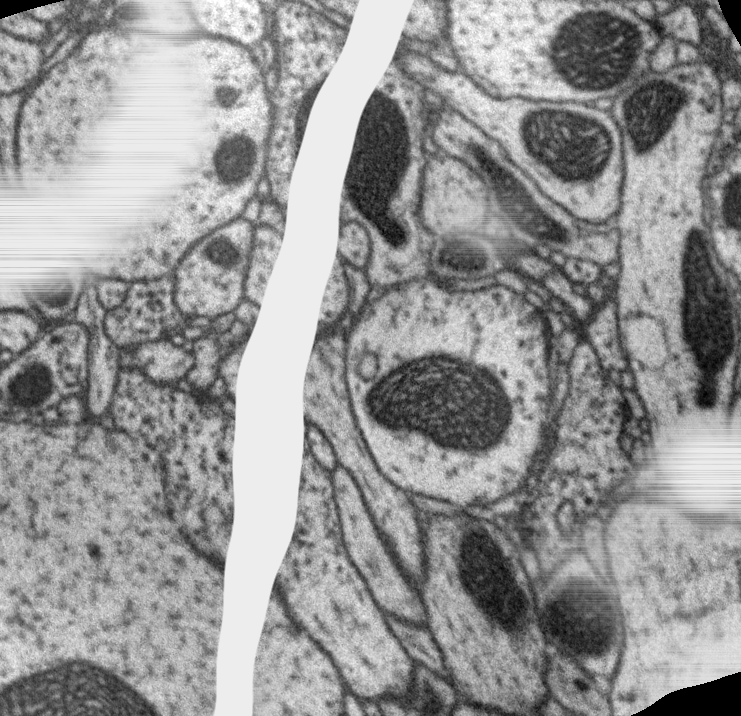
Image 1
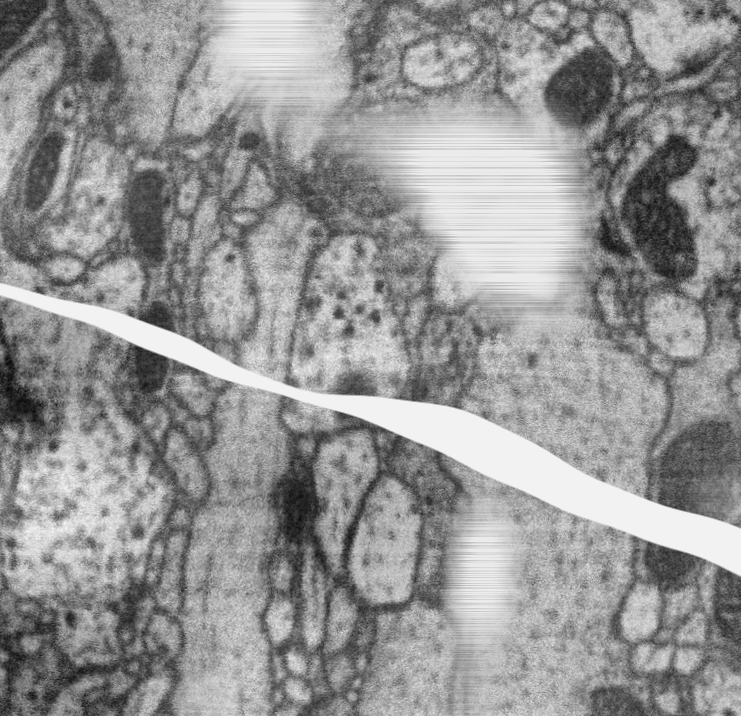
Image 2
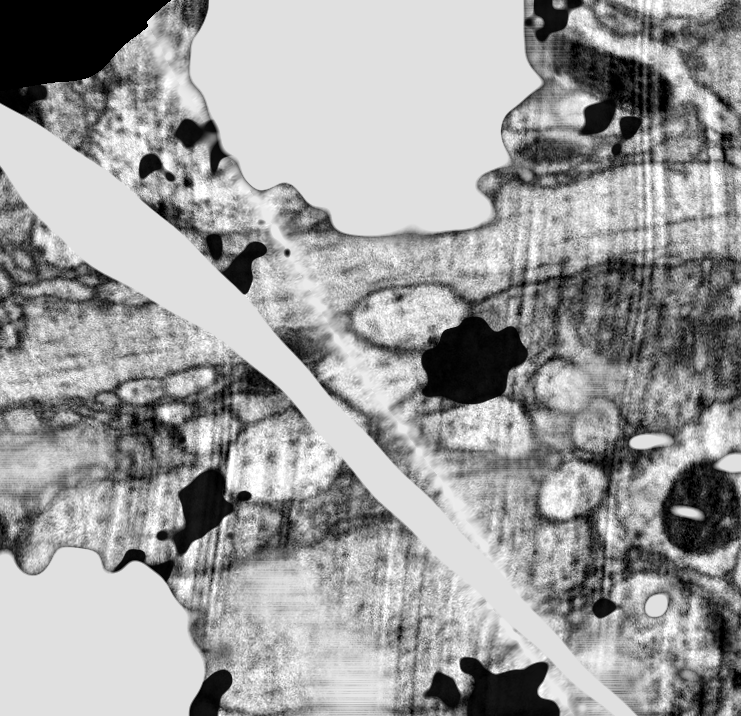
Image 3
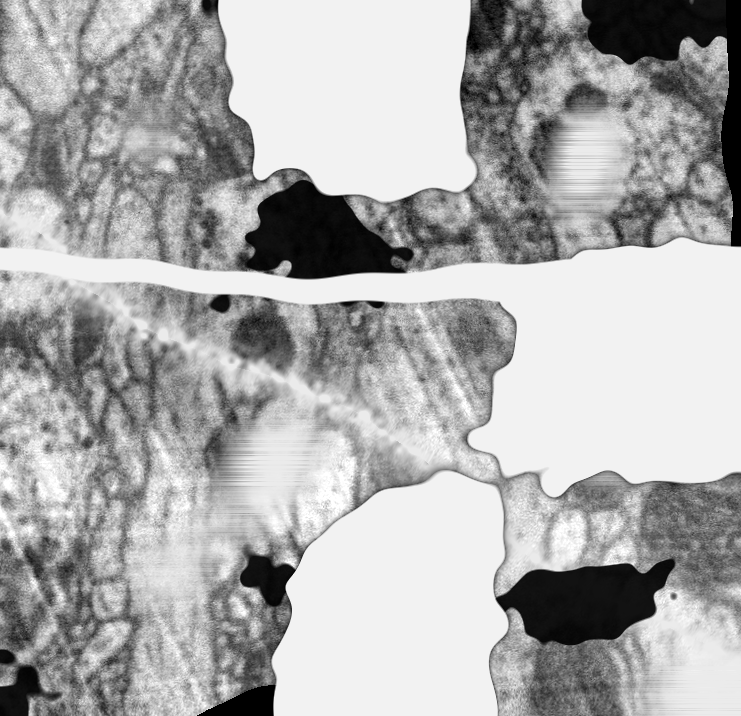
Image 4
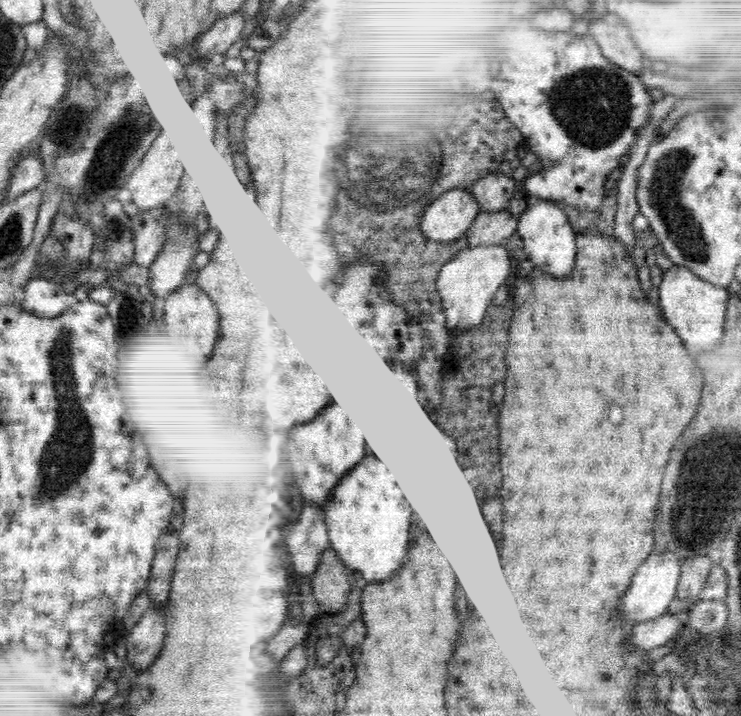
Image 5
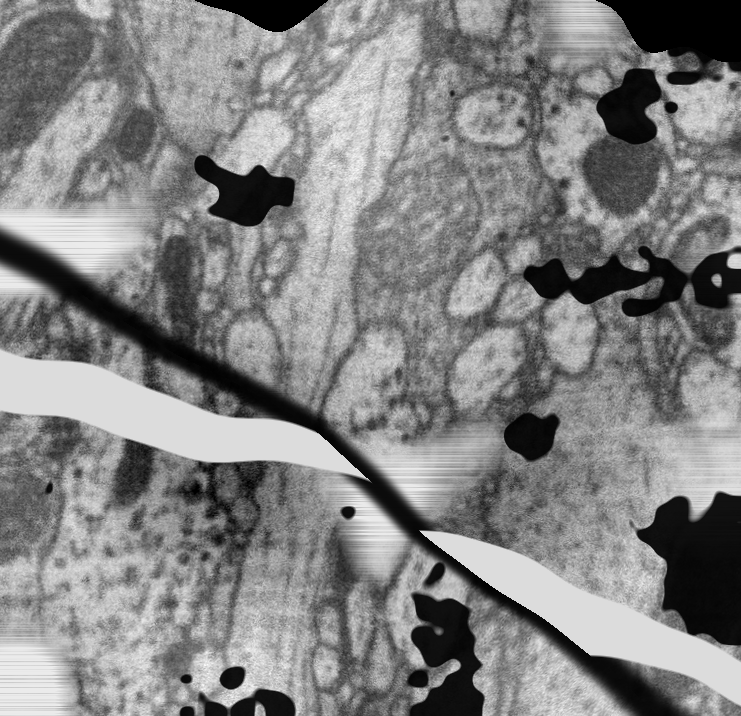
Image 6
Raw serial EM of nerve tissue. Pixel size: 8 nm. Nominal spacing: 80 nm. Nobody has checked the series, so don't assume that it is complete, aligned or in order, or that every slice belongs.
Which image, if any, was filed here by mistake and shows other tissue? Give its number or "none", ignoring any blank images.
1

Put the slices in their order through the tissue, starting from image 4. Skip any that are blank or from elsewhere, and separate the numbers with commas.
4, 2, 6, 5, 3

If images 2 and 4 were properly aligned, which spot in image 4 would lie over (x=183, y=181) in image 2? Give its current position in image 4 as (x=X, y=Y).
(x=86, y=128)

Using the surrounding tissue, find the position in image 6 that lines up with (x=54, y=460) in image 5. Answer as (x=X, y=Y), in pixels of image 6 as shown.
(x=116, y=491)

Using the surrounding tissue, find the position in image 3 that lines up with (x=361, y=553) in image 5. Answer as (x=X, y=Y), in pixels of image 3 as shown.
(x=239, y=459)

